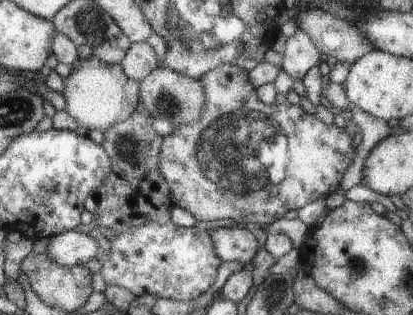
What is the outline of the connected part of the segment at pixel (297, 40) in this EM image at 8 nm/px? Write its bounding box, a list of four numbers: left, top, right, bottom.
[280,29,320,80]

